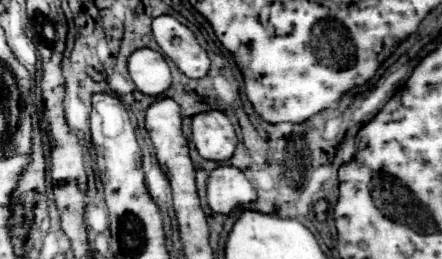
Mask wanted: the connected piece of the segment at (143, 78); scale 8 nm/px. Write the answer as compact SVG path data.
M140 48L130 54L128 72L136 88L148 96L158 96L164 90L168 90L168 86L172 84L172 76L166 60L162 58L162 54L150 48Z

